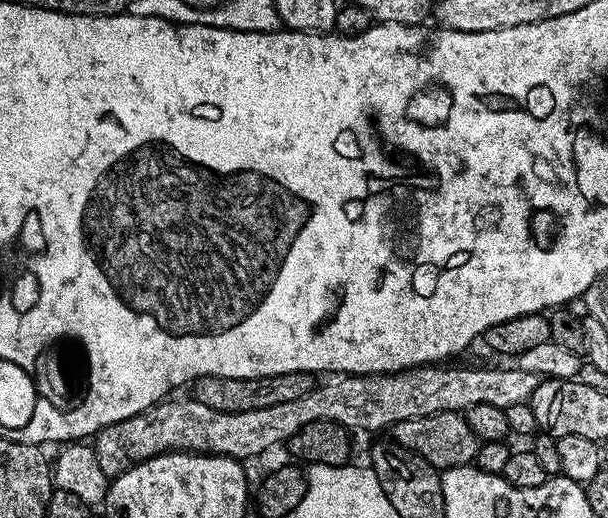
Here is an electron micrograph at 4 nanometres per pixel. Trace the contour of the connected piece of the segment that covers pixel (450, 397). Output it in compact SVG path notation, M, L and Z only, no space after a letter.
M454 366L408 368L404 372L391 372L384 376L334 374L304 394L304 398L280 402L280 406L264 406L260 410L243 412L212 410L212 406L204 406L204 402L193 398L167 398L153 404L147 412L124 418L124 422L116 422L102 429L93 437L92 447L100 462L100 470L104 470L108 478L116 477L161 452L208 452L211 456L230 456L233 460L246 462L249 456L258 456L277 444L285 445L292 434L296 434L296 430L304 430L308 422L334 420L351 430L390 430L396 422L424 418L428 414L464 414L472 406L480 406L480 402L506 409L516 403L529 401L540 383L536 374L528 374L528 370L520 370L517 366L450 367Z

